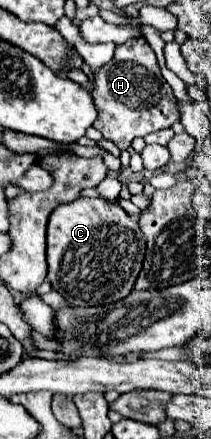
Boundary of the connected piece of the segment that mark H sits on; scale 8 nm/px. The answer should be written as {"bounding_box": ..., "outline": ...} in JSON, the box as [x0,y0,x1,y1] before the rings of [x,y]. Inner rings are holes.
{"bounding_box":[92,38,180,150],"outline":[[[132,38],[116,46],[114,58],[94,74],[92,82],[92,96],[98,108],[98,120],[94,122],[94,128],[102,132],[102,138],[114,142],[120,150],[130,148],[134,138],[170,128],[180,120],[172,88],[162,78],[154,50],[144,38]]]}

